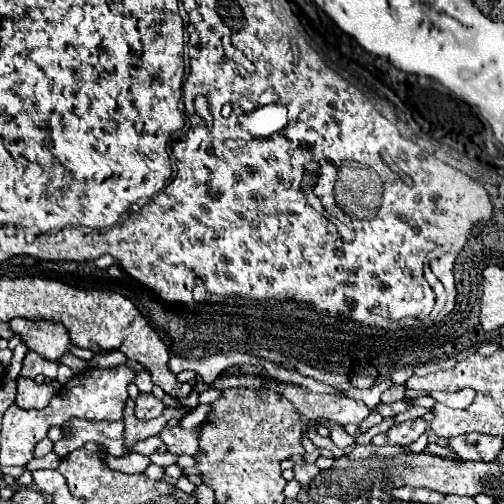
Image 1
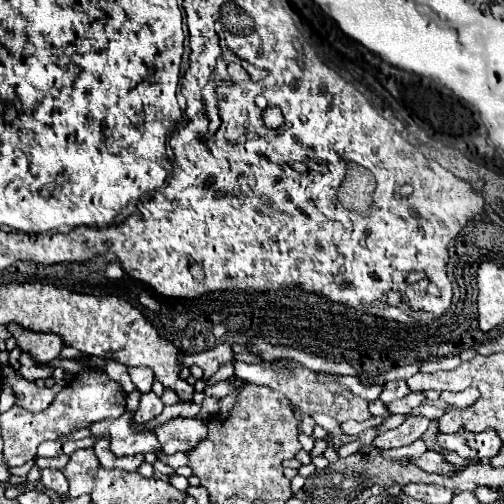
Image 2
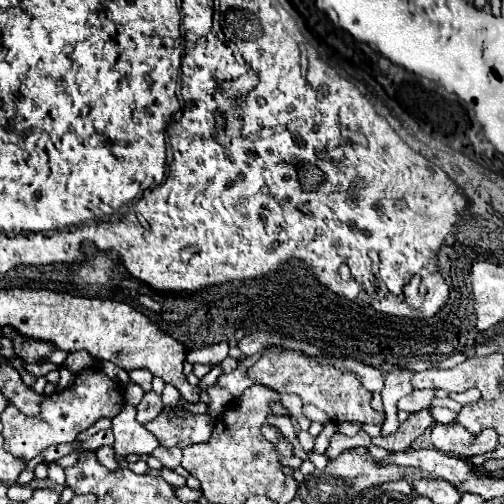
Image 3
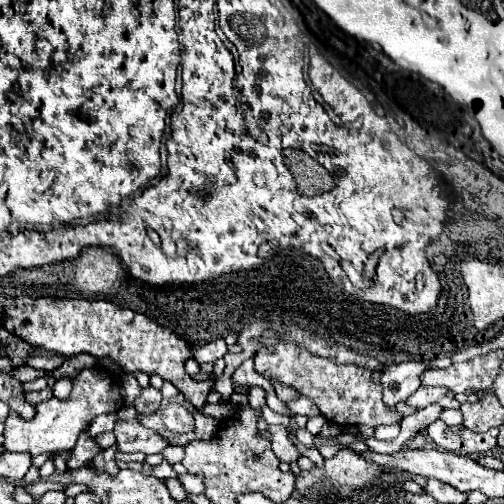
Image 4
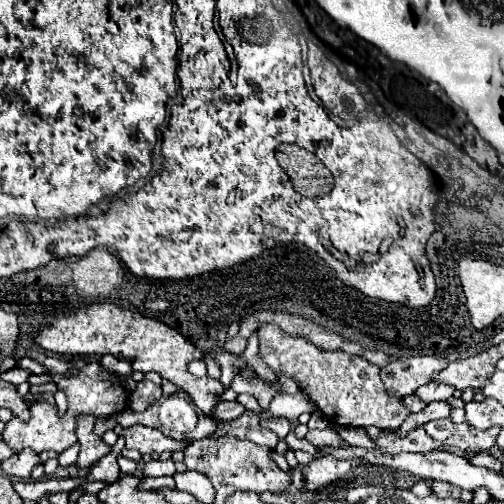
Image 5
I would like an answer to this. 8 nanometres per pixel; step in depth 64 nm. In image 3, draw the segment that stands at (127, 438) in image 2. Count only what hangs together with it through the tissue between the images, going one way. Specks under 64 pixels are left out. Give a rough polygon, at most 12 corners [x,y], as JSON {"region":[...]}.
{"region":[[126,404],[112,420],[118,456],[150,456],[158,438]]}

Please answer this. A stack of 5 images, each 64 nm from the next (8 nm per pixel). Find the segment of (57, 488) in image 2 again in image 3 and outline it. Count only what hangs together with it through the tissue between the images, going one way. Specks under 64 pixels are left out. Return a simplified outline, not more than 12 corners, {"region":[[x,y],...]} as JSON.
{"region":[[50,464],[48,480],[56,486],[64,486],[64,468],[60,464]]}

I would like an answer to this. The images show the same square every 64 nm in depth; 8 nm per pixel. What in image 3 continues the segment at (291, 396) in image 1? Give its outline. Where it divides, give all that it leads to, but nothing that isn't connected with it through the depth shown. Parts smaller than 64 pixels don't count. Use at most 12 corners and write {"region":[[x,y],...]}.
{"region":[[294,350],[262,354],[248,376],[300,394],[332,422],[382,424],[354,372]]}

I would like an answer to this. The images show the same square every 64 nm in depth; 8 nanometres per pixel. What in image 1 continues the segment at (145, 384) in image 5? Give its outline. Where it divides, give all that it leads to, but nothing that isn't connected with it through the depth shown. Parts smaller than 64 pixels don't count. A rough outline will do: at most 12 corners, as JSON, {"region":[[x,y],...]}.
{"region":[[154,394],[136,398],[136,418],[152,420],[164,410]]}

